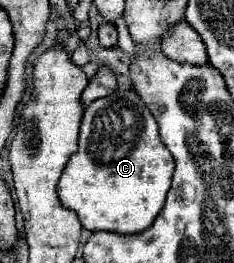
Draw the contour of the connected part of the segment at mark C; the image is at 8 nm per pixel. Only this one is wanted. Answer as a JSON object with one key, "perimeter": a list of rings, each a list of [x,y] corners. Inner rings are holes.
{"perimeter":[[[118,91],[108,97],[96,99],[86,107],[84,119],[80,125],[78,151],[68,161],[60,181],[58,181],[58,199],[66,209],[78,213],[78,219],[88,231],[112,231],[122,235],[134,235],[146,231],[160,209],[164,207],[166,193],[170,189],[174,173],[174,159],[158,135],[158,123],[148,111],[148,107],[136,97],[134,91]]]}

